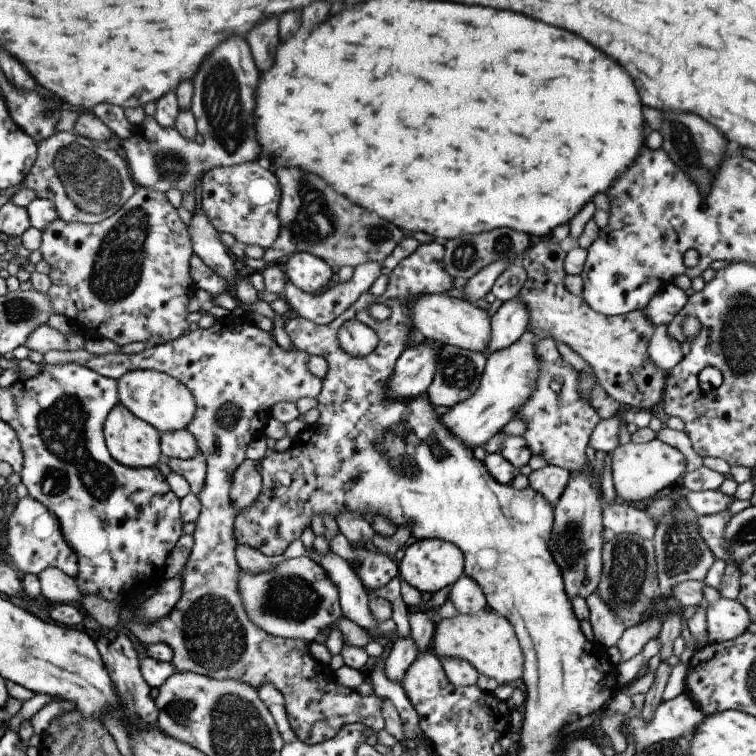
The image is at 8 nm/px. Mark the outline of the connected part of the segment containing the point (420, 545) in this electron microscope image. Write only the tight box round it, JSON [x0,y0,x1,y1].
[398,539,465,593]

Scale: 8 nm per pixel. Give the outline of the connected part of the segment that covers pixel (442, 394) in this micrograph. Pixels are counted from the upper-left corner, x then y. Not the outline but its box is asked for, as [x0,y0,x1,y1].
[427,345,487,408]

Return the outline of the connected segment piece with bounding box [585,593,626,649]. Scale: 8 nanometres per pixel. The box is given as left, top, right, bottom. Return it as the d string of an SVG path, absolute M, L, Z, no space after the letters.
M589 594L585 601L588 605L589 621L593 628L594 640L607 649L616 646L622 633L626 630L623 622L614 616L612 610L604 604L598 594Z

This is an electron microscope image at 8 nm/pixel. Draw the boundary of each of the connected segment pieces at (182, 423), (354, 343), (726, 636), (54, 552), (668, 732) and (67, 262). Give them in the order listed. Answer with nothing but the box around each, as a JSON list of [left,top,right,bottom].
[[117,370,197,436],[338,319,378,357],[706,597,751,641],[7,496,78,578],[623,692,706,753],[39,187,197,346]]

